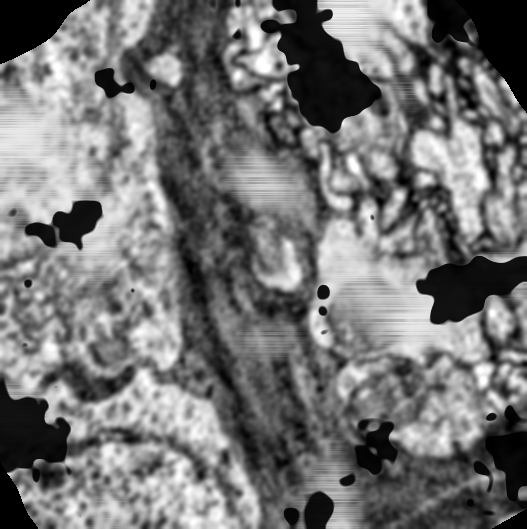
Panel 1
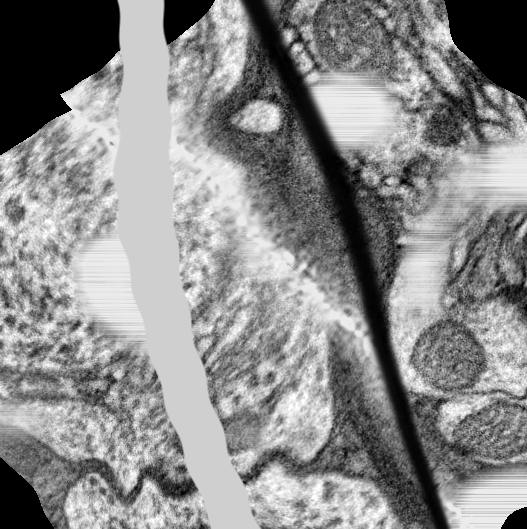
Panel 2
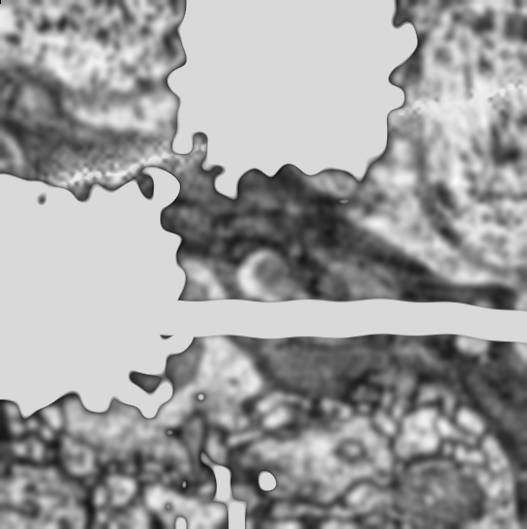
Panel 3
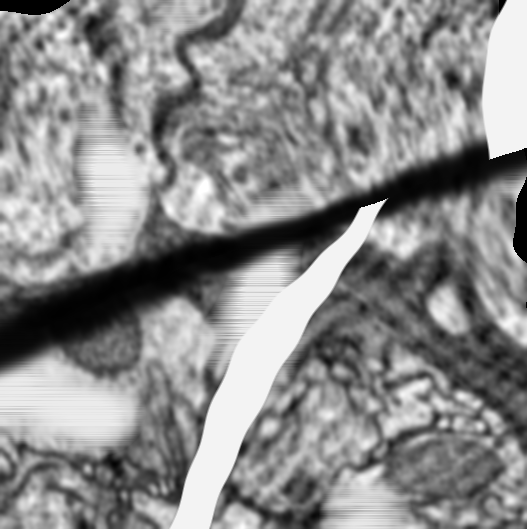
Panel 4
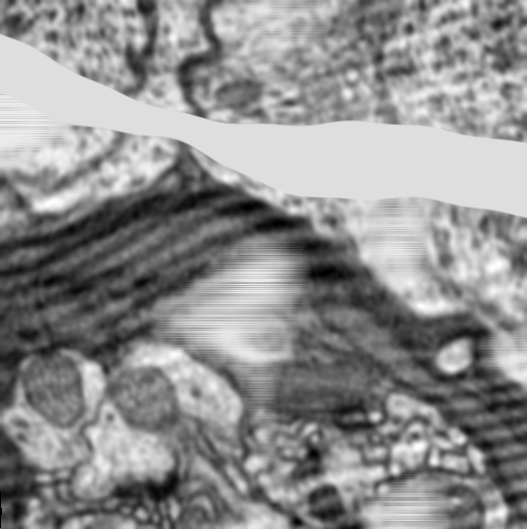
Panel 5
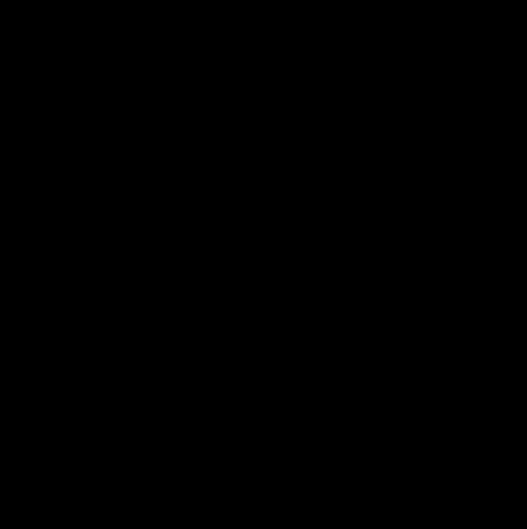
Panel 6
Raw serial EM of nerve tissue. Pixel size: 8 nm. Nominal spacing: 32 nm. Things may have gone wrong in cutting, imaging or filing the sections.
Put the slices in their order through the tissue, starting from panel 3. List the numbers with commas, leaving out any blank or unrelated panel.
3, 1, 4, 2, 5

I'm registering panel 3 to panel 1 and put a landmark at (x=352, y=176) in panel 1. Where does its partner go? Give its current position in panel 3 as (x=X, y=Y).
(x=277, y=426)

